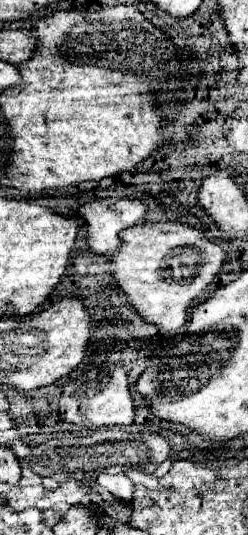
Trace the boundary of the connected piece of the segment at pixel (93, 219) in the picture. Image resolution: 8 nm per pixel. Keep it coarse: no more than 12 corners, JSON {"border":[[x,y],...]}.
{"border":[[111,197],[85,203],[89,247],[113,255],[119,233],[145,223],[141,199]]}

